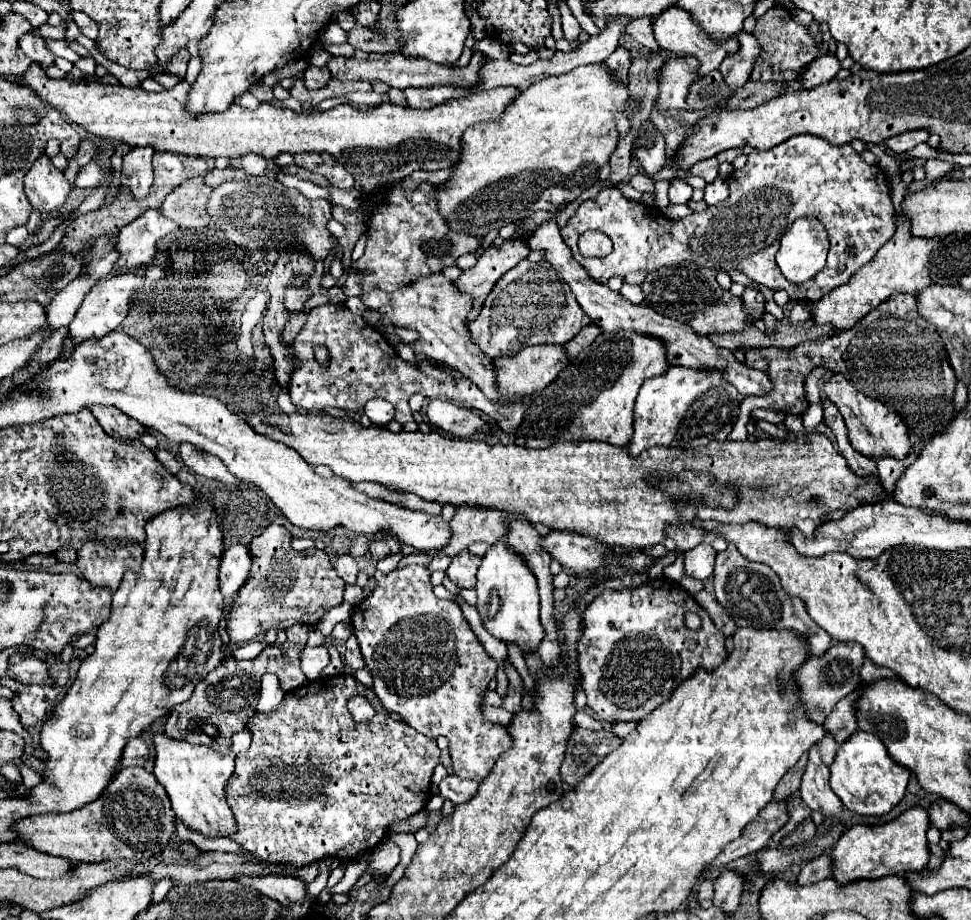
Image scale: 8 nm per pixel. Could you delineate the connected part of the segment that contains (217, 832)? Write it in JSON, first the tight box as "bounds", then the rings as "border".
{"bounds":[154,729,250,837],"border":[[[244,729],[234,733],[234,749],[230,753],[214,753],[214,749],[206,749],[206,745],[190,745],[186,741],[170,741],[164,733],[154,735],[156,745],[156,779],[166,787],[176,817],[192,831],[204,837],[230,837],[236,833],[234,815],[226,803],[224,785],[234,773],[234,759],[240,751],[250,747],[250,731]]]}

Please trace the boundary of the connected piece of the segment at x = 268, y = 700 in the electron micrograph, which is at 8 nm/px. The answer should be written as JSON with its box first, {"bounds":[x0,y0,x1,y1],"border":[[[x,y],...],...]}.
{"bounds":[258,675,284,711],"border":[[[264,675],[262,685],[260,685],[260,701],[258,701],[258,711],[270,711],[282,701],[284,691],[278,685],[278,679],[274,675]]]}

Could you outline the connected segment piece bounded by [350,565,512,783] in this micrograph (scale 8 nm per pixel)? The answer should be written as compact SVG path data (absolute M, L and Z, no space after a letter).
M408 565L390 573L376 571L374 579L376 589L364 601L360 601L358 607L354 605L350 617L364 663L374 677L374 693L386 709L400 713L418 733L430 739L444 735L450 741L454 773L460 779L474 779L480 783L484 777L488 777L498 755L502 755L512 745L506 727L488 721L482 713L484 693L488 681L496 677L498 663L484 651L460 607L454 601L438 599L432 593L432 585L428 581L430 571L426 567Z

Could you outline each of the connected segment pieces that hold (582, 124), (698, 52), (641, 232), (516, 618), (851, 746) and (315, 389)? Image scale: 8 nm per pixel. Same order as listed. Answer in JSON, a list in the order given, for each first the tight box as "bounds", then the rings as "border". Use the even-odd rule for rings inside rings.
[{"bounds":[434,65,640,237],"border":[[[584,65],[566,75],[548,77],[530,85],[504,109],[500,119],[470,125],[462,133],[460,161],[452,167],[450,179],[434,193],[438,213],[442,213],[452,231],[472,237],[484,237],[494,229],[530,217],[534,211],[556,213],[558,207],[572,203],[598,181],[598,171],[608,163],[614,141],[618,141],[614,113],[626,113],[630,107],[636,111],[640,105],[630,103],[628,87],[602,65]]]},{"bounds":[654,5,740,77],"border":[[[674,5],[658,15],[658,21],[654,23],[654,37],[662,45],[662,49],[666,49],[678,57],[690,55],[690,57],[698,59],[698,63],[700,63],[698,65],[698,77],[704,77],[712,69],[718,69],[720,63],[724,61],[724,57],[734,55],[740,47],[738,37],[732,37],[730,41],[726,41],[726,45],[714,45],[710,39],[704,37],[704,33],[694,23],[690,23],[690,17],[686,17],[686,13],[682,13],[682,9],[674,9]]]},{"bounds":[562,135,896,301],"border":[[[814,135],[790,137],[788,141],[768,151],[754,149],[748,155],[748,163],[728,177],[728,187],[730,187],[730,195],[726,201],[712,205],[702,213],[690,213],[678,221],[664,217],[654,207],[624,199],[618,189],[604,189],[604,193],[600,193],[596,199],[584,201],[580,205],[576,215],[562,229],[562,239],[572,249],[574,259],[598,283],[608,283],[610,277],[624,277],[630,271],[640,271],[640,269],[656,271],[660,267],[670,267],[676,263],[690,261],[700,267],[708,267],[712,271],[732,271],[732,269],[742,271],[746,277],[766,285],[772,291],[778,289],[788,291],[792,301],[818,301],[834,287],[846,283],[852,277],[852,273],[858,271],[858,267],[866,265],[878,253],[878,249],[892,239],[896,229],[894,207],[892,207],[884,171],[878,165],[864,163],[850,145],[832,145]],[[800,217],[816,217],[818,221],[824,223],[830,237],[830,251],[824,269],[814,279],[802,285],[794,285],[782,277],[782,271],[774,261],[774,255],[778,251],[782,233],[786,233],[786,229]],[[588,229],[606,233],[614,241],[614,251],[602,259],[584,259],[578,251],[578,237],[582,231]]]},{"bounds":[478,541,544,653],"border":[[[504,541],[494,543],[494,547],[488,551],[488,555],[482,559],[478,567],[478,613],[486,627],[486,631],[500,639],[502,643],[518,645],[522,653],[538,651],[542,639],[544,639],[544,627],[540,625],[538,611],[540,611],[540,599],[538,599],[538,587],[536,581],[526,569],[526,563],[520,557],[514,557]]]},{"bounds":[830,731,910,815],"border":[[[856,731],[840,745],[834,763],[830,765],[830,787],[840,797],[840,801],[858,815],[886,815],[904,797],[906,785],[910,781],[910,771],[894,763],[884,747],[884,743],[866,731]]]},{"bounds":[288,303,524,433],"border":[[[328,303],[308,313],[308,321],[304,323],[298,337],[292,343],[292,355],[296,359],[296,369],[290,375],[288,393],[292,403],[308,413],[322,413],[324,407],[358,411],[366,405],[368,399],[384,397],[394,405],[396,421],[402,425],[402,429],[416,431],[418,424],[408,407],[408,399],[414,393],[422,393],[426,397],[450,399],[456,405],[484,413],[496,423],[496,427],[500,427],[506,433],[514,433],[522,423],[524,405],[520,401],[514,401],[510,407],[494,403],[470,379],[462,377],[454,381],[450,373],[446,373],[444,369],[434,369],[434,363],[430,359],[406,363],[398,357],[394,347],[384,339],[380,331],[364,323],[362,317],[352,315],[352,311],[342,303]],[[318,345],[326,345],[330,349],[332,359],[326,367],[318,365],[314,359],[314,349]]]}]

